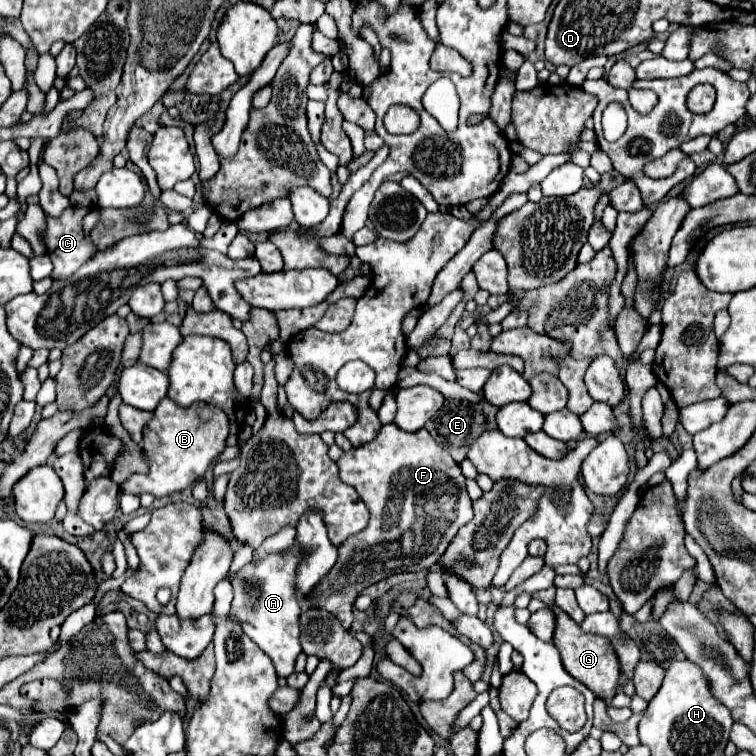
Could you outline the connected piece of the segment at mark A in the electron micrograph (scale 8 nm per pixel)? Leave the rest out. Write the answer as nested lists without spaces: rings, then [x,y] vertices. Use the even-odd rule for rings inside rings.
[[[294,545],[286,555],[268,555],[258,565],[246,565],[240,575],[232,581],[234,587],[234,601],[228,613],[228,619],[240,623],[244,633],[272,659],[276,673],[280,677],[288,677],[294,671],[294,661],[300,649],[300,605],[296,599],[296,581],[294,571],[300,561],[300,549]]]

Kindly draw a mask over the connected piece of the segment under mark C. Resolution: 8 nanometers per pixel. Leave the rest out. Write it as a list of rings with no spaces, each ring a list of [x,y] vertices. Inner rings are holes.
[[[70,207],[60,217],[46,217],[46,229],[40,233],[42,243],[46,247],[46,255],[54,263],[52,279],[68,279],[80,265],[92,259],[92,253],[98,249],[92,245],[90,231],[96,227],[96,221],[100,219],[98,207]]]

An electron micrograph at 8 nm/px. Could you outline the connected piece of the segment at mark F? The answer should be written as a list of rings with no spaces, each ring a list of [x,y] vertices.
[[[384,425],[372,443],[350,449],[336,463],[340,479],[352,485],[366,503],[370,523],[338,547],[336,565],[314,589],[308,603],[330,611],[350,629],[352,605],[362,589],[394,573],[430,569],[440,561],[458,529],[474,517],[474,511],[460,465],[426,429],[406,433],[396,425]]]

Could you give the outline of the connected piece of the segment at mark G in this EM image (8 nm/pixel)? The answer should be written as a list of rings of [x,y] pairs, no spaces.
[[[554,587],[544,589],[544,591],[536,591],[534,597],[542,599],[552,609],[552,613],[556,617],[556,629],[554,629],[552,643],[556,645],[556,649],[558,649],[562,661],[564,661],[564,669],[568,669],[568,673],[572,673],[572,677],[576,677],[576,681],[584,683],[596,697],[600,697],[604,701],[610,701],[616,695],[620,665],[618,665],[616,653],[612,651],[612,645],[608,643],[608,639],[604,639],[600,635],[584,633],[576,621],[572,621],[562,609],[556,609],[556,605],[552,605]]]

